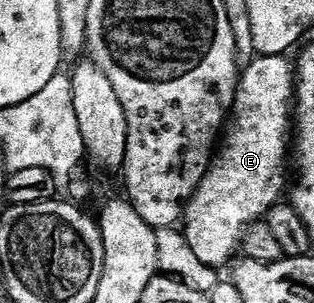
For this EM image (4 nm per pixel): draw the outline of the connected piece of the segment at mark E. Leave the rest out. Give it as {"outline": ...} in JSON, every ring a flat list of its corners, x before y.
{"outline":[[254,54,253,58,240,68,237,92,233,98,227,126,223,131,223,142,216,148,209,168,203,173,195,193,185,204,185,240,187,245,191,245,199,261,203,261,208,267,217,269,220,268,220,263,228,264,240,248,242,233,252,223,264,217,275,204,282,202,286,194,285,154,288,151,290,154,291,151,291,104,295,99,295,67,287,60,285,55]]}

